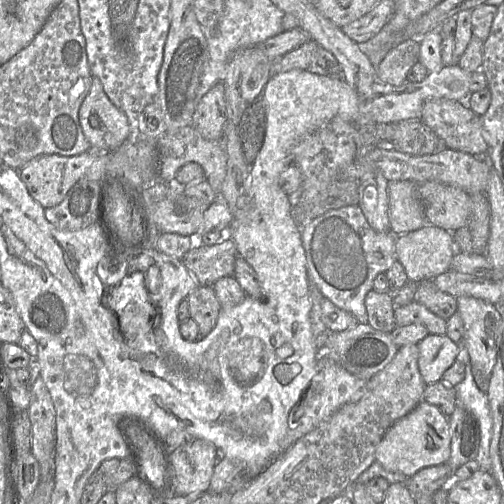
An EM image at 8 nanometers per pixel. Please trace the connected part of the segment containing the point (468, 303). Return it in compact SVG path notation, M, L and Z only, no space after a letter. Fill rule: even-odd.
M459 296L457 300L457 312L463 321L462 343L469 353L469 361L472 368L475 383L478 388L487 393L491 374L496 363L496 339L501 325L499 307L471 296Z

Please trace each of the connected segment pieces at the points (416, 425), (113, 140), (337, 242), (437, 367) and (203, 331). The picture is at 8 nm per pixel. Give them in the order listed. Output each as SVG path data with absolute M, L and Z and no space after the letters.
M424 400L405 417L395 422L376 448L375 458L386 470L411 477L423 468L447 463L451 454L449 419Z
M92 76L91 88L79 110L83 133L95 151L111 152L132 135L130 119L105 93L99 78Z
M348 205L331 209L312 220L301 229L301 241L307 261L309 282L338 308L351 313L359 324L367 324L368 316L365 297L374 290L374 279L380 273L386 273L396 260L396 236L388 232L378 232L368 223L359 205Z
M429 334L417 345L419 350L418 367L423 381L426 385L440 382L444 372L456 361L460 349L459 343L453 342L446 334Z
M202 285L189 293L187 301L191 318L198 324L199 333L205 337L217 323L221 304L212 287Z

